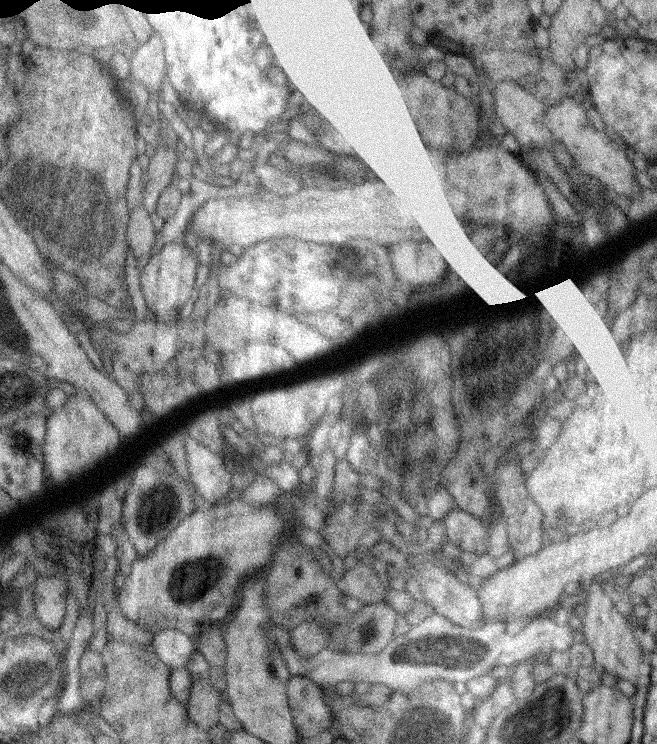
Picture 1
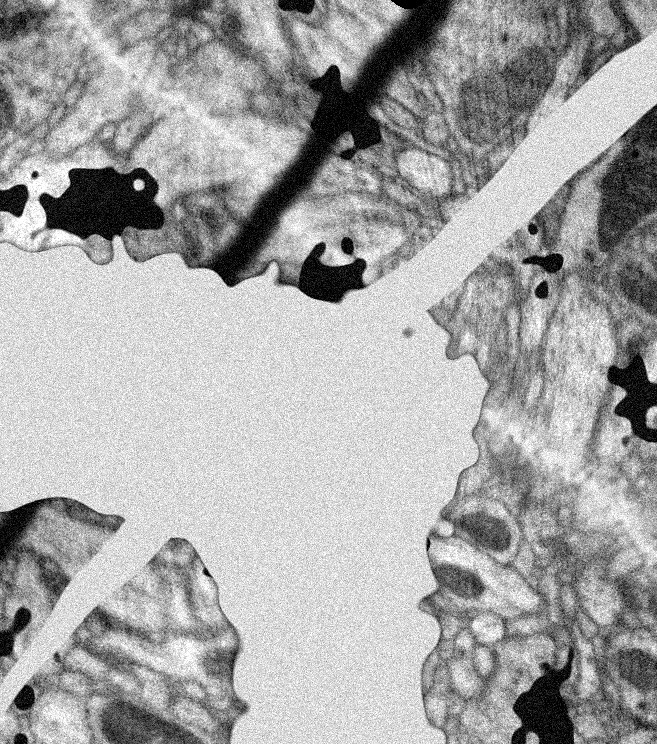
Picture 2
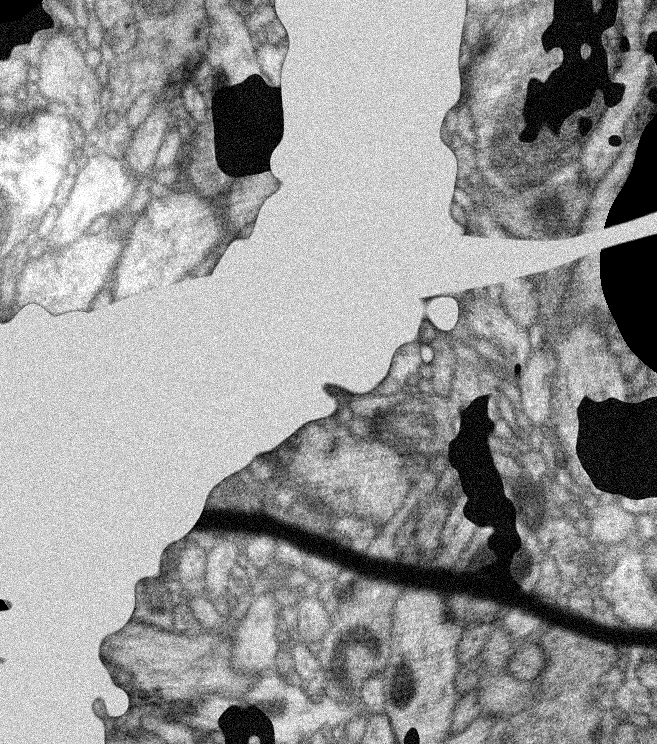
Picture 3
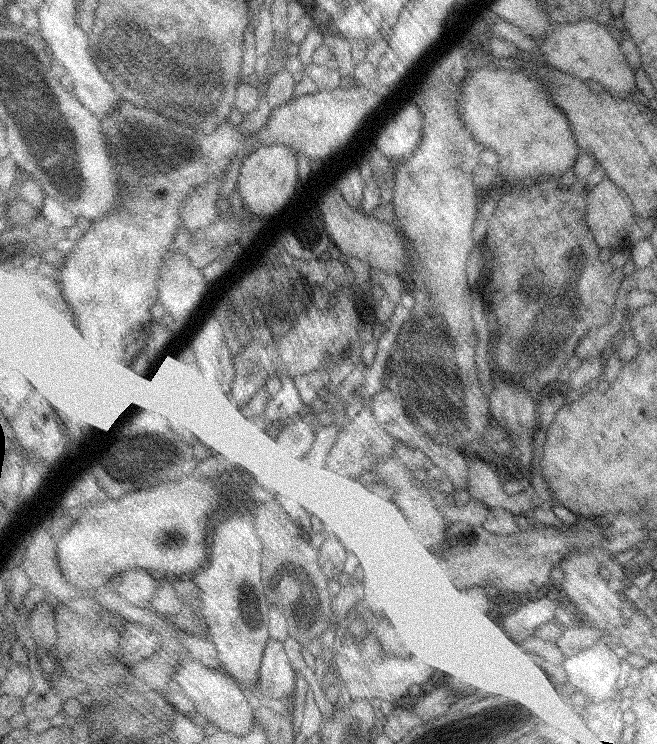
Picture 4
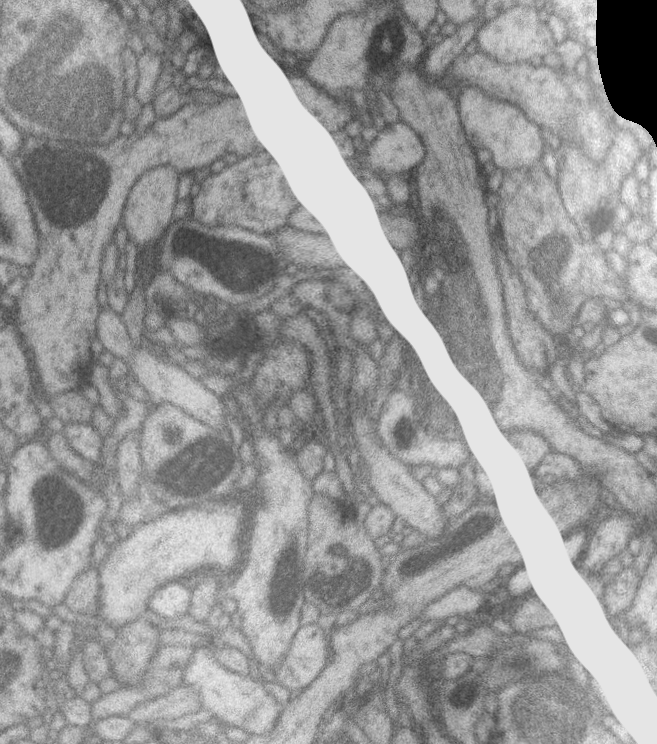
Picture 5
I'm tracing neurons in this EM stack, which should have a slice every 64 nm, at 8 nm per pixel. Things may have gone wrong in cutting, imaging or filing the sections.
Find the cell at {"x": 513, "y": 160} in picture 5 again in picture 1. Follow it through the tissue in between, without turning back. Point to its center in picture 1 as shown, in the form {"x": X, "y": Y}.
{"x": 494, "y": 186}

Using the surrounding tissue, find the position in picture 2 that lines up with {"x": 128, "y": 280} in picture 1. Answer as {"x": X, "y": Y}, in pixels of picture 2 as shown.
{"x": 458, "y": 163}

